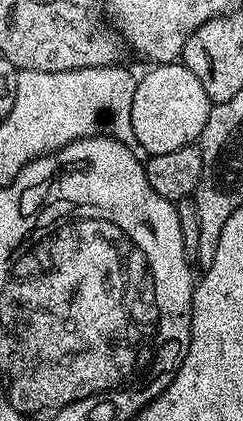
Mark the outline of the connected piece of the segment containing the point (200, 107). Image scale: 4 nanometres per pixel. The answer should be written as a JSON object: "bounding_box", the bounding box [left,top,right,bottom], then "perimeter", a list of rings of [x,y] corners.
{"bounding_box":[133,62,213,156],"perimeter":[[[182,62],[174,64],[156,64],[148,67],[144,76],[138,77],[133,94],[133,134],[135,144],[144,148],[144,153],[156,156],[169,154],[169,150],[181,150],[181,146],[195,144],[199,135],[205,130],[205,122],[213,107],[209,94],[205,94],[205,86],[201,86],[197,74],[189,70]]]}

